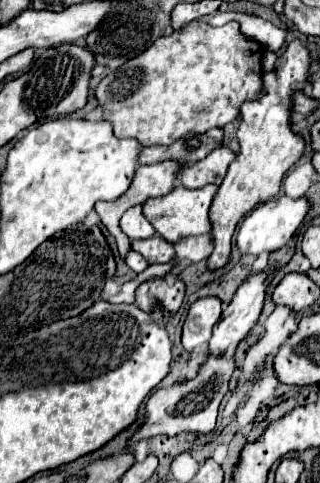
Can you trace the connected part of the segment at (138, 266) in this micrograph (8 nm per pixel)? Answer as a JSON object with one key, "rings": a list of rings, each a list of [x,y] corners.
{"rings":[[[128,251],[128,255],[126,255],[126,263],[128,263],[128,267],[132,269],[132,271],[136,271],[136,273],[140,273],[140,271],[144,271],[146,267],[148,267],[148,263],[146,263],[146,259],[142,259],[142,255],[138,255],[136,251]]]}

